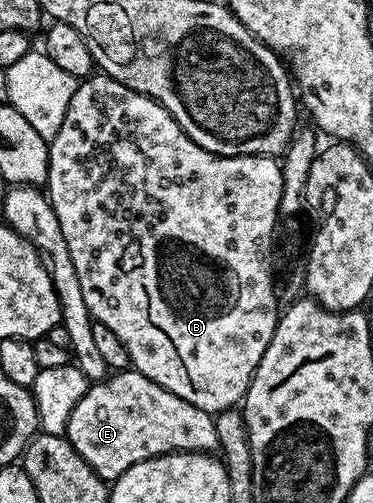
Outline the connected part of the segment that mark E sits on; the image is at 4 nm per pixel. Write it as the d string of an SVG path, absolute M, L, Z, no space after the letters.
M134 368L117 370L111 376L96 380L88 387L88 391L74 406L70 414L66 437L70 445L76 449L78 456L98 472L105 480L115 480L126 472L126 468L134 468L142 460L157 458L163 454L177 452L212 452L218 447L218 432L214 432L215 417L207 414L202 408L182 400L182 396L174 396L162 384L154 384L142 372Z

